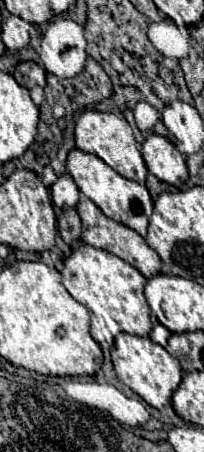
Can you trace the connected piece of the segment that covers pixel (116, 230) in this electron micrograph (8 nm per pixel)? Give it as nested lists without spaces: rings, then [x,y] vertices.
[[[81,196],[79,204],[77,204],[77,212],[79,212],[79,218],[83,222],[83,232],[81,232],[81,240],[93,248],[101,248],[101,250],[107,250],[115,256],[119,256],[121,260],[129,262],[131,266],[135,266],[145,278],[153,278],[157,274],[161,274],[161,260],[159,260],[159,254],[149,248],[149,244],[143,240],[141,234],[137,234],[135,230],[131,230],[129,226],[123,226],[111,218],[107,218],[89,198]]]

